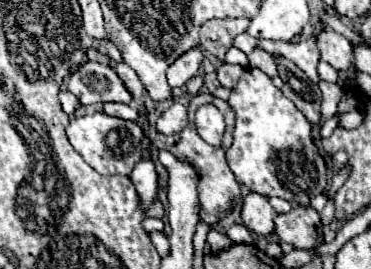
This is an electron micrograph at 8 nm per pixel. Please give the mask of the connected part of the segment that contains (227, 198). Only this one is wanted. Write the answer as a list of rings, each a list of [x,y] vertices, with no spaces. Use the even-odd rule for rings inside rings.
[[[196,94],[192,100],[190,100],[190,106],[188,106],[188,126],[180,132],[180,134],[174,134],[174,136],[164,136],[164,134],[158,134],[156,138],[156,146],[158,148],[164,148],[168,152],[172,152],[176,158],[188,162],[190,166],[194,166],[196,174],[198,174],[198,200],[200,200],[200,216],[216,216],[216,218],[222,218],[224,210],[228,214],[234,198],[240,198],[240,184],[236,182],[234,174],[230,174],[230,168],[226,166],[226,158],[224,158],[224,146],[230,146],[233,142],[233,130],[234,130],[234,110],[232,106],[226,102],[226,100],[220,100],[216,98],[214,94]],[[200,104],[214,104],[226,118],[226,132],[224,132],[221,146],[210,146],[206,144],[196,128],[194,128],[194,112]],[[216,206],[216,208],[214,208]]]

